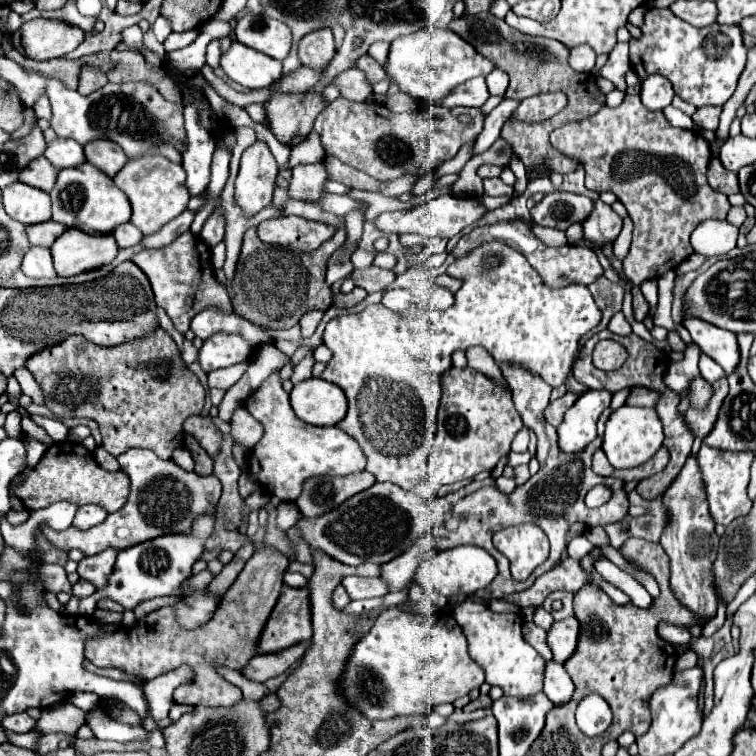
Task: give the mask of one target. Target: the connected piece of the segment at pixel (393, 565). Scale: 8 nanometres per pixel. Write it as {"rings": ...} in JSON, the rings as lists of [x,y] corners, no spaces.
{"rings":[[[426,534],[418,538],[418,542],[410,550],[380,566],[380,578],[386,582],[388,592],[396,592],[408,586],[416,574],[416,568],[426,558],[432,558],[432,556],[434,556],[434,542],[432,542],[432,536]]]}

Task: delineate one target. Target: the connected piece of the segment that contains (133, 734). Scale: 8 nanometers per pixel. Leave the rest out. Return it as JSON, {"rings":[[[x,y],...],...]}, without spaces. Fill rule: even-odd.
{"rings":[[[100,708],[86,712],[86,724],[92,728],[94,736],[100,740],[128,742],[128,740],[144,740],[146,738],[146,730],[142,726],[128,726],[128,724],[116,722]]]}

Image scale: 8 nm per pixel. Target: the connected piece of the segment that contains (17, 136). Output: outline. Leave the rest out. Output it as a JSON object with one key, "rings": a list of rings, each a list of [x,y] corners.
{"rings":[[[26,107],[24,110],[24,124],[22,128],[18,128],[15,132],[10,134],[10,140],[22,140],[24,136],[28,136],[30,134],[30,130],[32,130],[32,126],[36,124],[36,112],[34,112],[34,108]]]}

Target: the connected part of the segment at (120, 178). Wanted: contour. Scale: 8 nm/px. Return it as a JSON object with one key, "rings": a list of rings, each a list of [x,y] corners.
{"rings":[[[148,154],[138,160],[128,160],[126,166],[112,178],[114,184],[128,196],[132,204],[132,224],[142,230],[142,234],[156,234],[164,224],[182,214],[188,206],[190,192],[184,184],[186,172],[182,164],[174,164],[162,154]]]}

